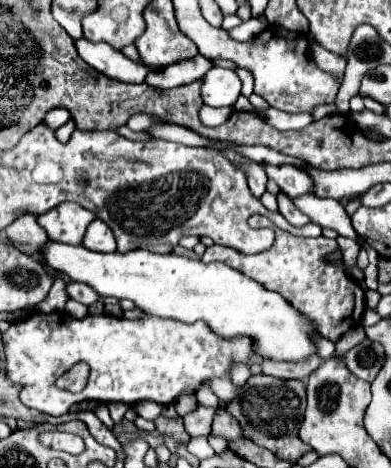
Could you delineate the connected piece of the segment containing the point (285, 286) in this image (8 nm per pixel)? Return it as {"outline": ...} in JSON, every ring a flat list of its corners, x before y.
{"outline":[[253,215,249,217,249,227,271,227,275,231,275,243,255,255,245,255,241,251,235,251,225,245,211,245,207,247,205,255,201,257,203,263,221,261,229,267,245,273,247,277,259,281,265,289,281,293,287,301,291,301,297,309,307,313,307,317,317,325,317,333,323,335,329,341,337,341,343,333,347,333,351,327,361,323,361,317,365,313,365,289,357,285,343,267,327,261,327,255,339,253,339,245,335,239,327,237,295,237,291,233,285,233,277,225,273,225,271,219]]}

